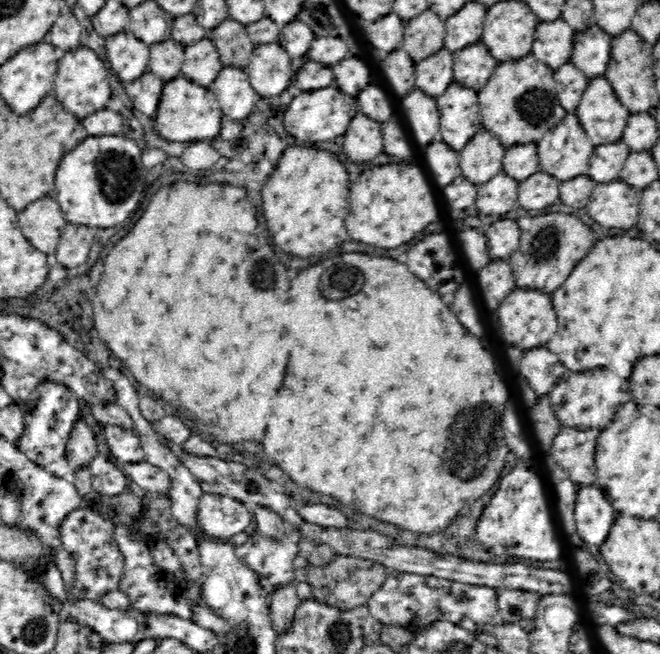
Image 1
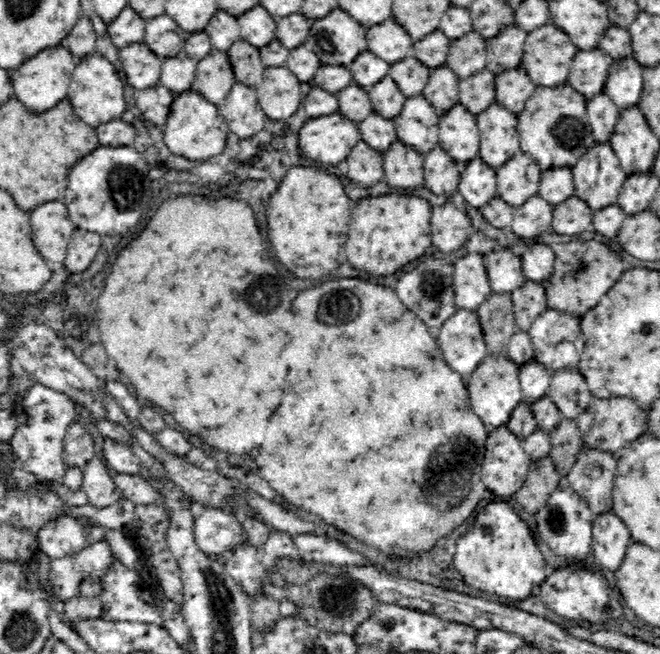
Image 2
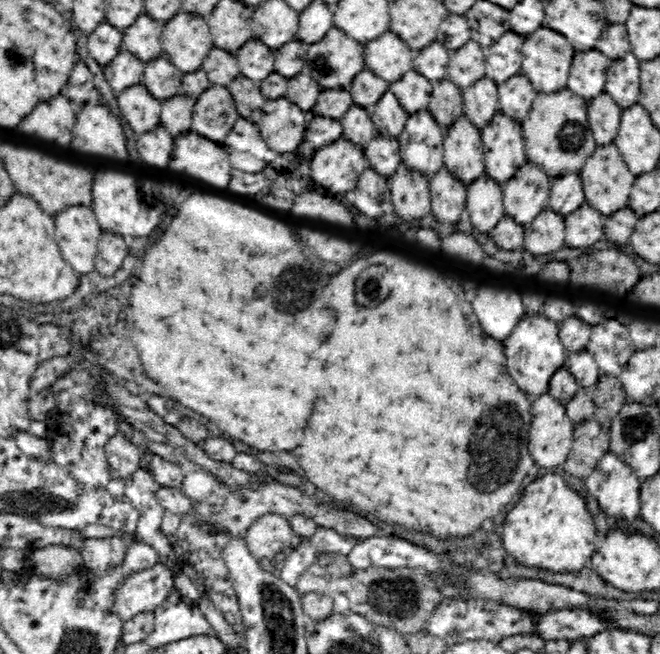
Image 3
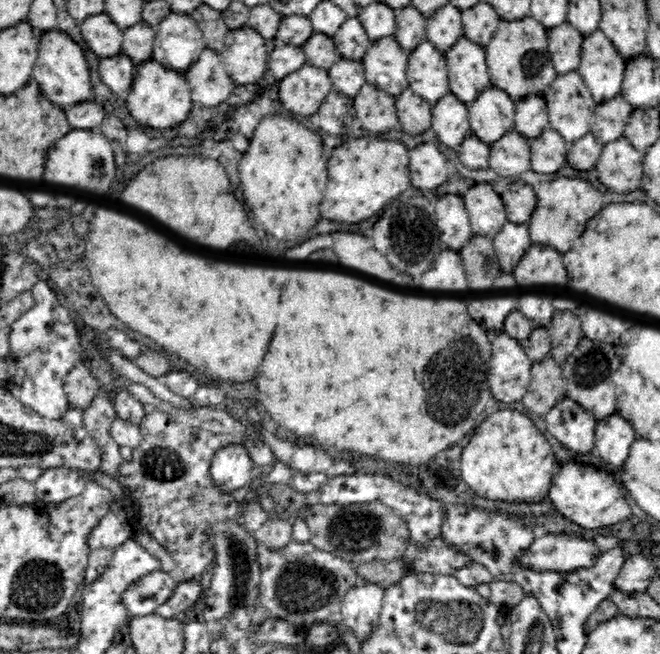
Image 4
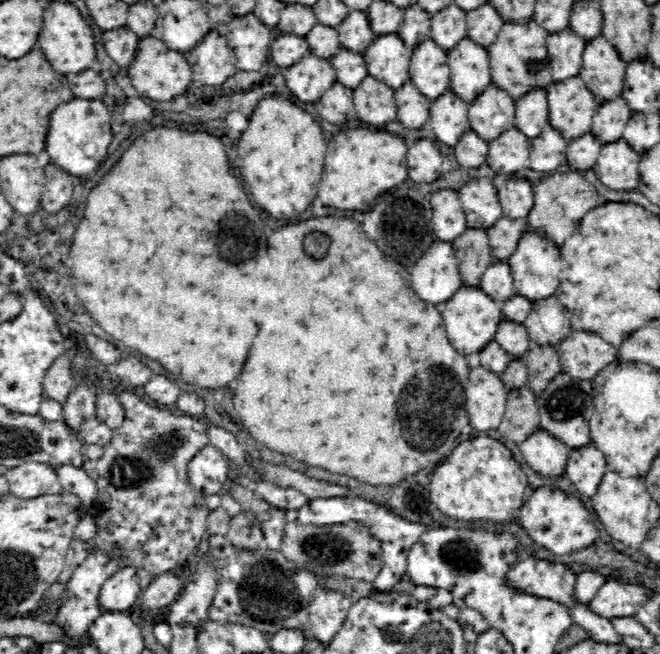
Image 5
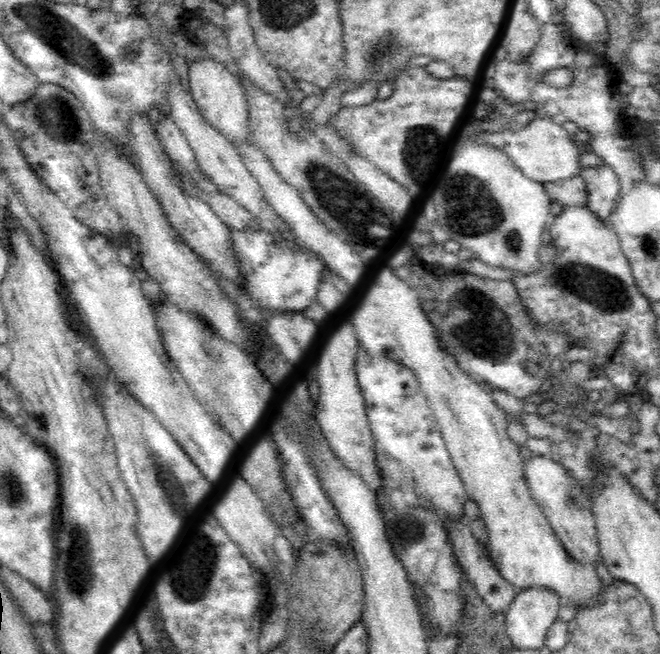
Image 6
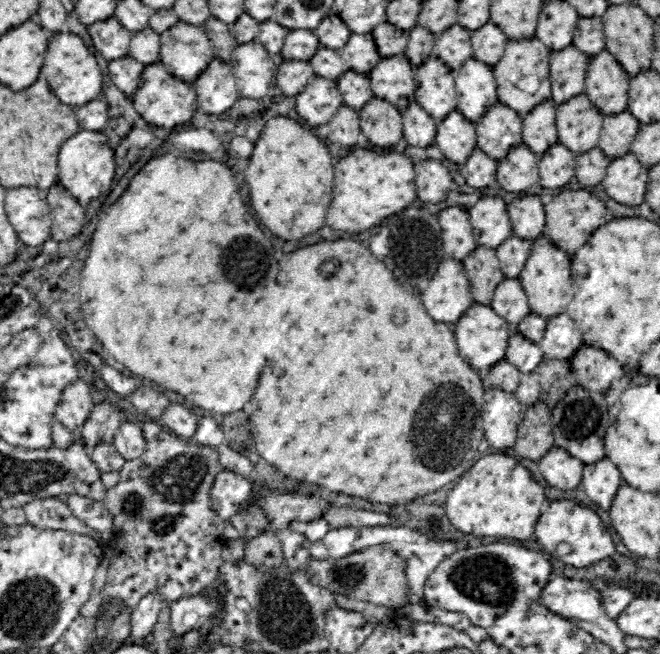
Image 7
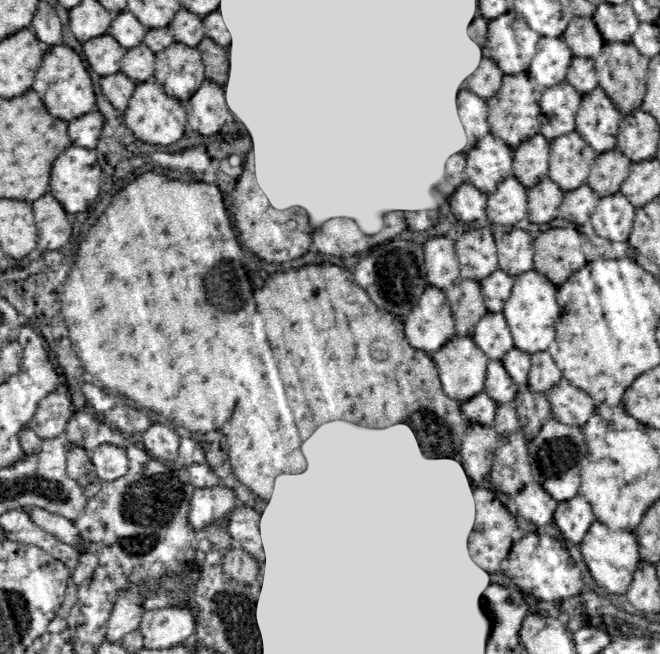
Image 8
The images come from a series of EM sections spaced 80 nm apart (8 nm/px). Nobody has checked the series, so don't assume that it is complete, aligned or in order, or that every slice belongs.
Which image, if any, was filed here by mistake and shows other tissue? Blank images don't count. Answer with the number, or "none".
6

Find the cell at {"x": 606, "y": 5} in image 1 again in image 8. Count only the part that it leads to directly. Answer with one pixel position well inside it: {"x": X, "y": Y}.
{"x": 618, "y": 23}

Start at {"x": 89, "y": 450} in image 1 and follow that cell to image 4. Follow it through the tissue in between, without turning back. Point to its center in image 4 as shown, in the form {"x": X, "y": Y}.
{"x": 80, "y": 387}

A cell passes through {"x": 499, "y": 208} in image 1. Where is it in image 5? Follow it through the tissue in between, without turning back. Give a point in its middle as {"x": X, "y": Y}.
{"x": 510, "y": 153}

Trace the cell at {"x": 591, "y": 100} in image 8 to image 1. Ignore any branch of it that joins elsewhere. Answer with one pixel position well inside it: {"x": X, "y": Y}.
{"x": 601, "y": 114}

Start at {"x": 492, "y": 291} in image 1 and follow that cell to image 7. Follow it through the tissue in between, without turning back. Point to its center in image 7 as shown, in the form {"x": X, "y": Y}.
{"x": 513, "y": 255}

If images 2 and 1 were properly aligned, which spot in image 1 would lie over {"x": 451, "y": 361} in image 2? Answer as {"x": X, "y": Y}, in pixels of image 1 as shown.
{"x": 466, "y": 322}

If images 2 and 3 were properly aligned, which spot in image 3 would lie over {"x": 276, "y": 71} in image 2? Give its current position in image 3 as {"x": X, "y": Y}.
{"x": 277, "y": 104}

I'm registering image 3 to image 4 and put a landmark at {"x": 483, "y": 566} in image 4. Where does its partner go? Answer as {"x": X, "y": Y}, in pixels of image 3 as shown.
{"x": 523, "y": 630}

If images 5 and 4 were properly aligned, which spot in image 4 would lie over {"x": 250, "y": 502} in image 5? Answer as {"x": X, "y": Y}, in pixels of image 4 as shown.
{"x": 277, "y": 491}

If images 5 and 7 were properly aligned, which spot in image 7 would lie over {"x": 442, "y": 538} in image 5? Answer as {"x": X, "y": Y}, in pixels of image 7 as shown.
{"x": 462, "y": 561}

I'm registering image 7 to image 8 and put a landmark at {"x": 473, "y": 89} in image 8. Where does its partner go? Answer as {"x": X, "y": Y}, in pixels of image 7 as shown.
{"x": 478, "y": 53}

